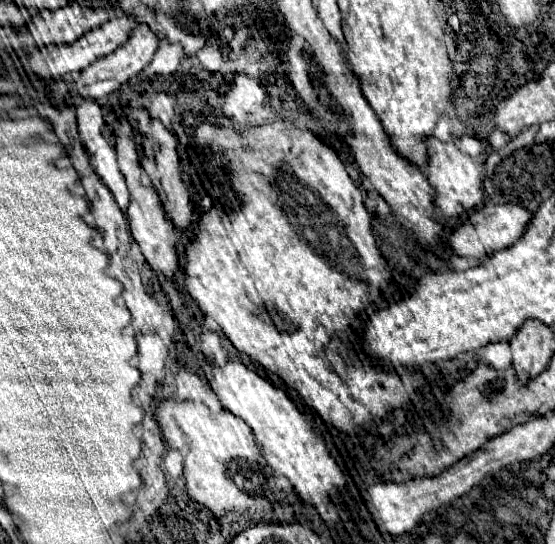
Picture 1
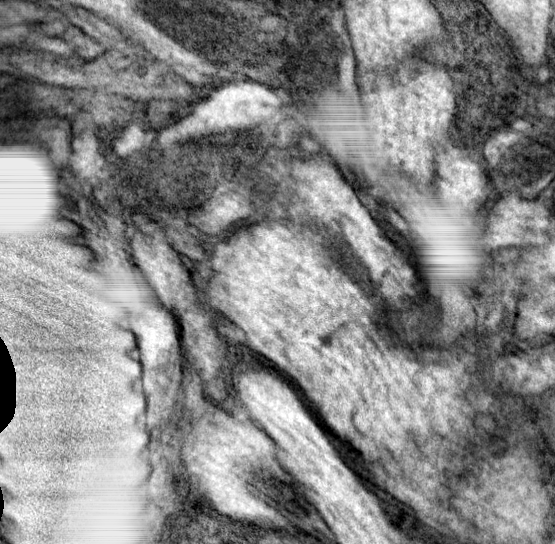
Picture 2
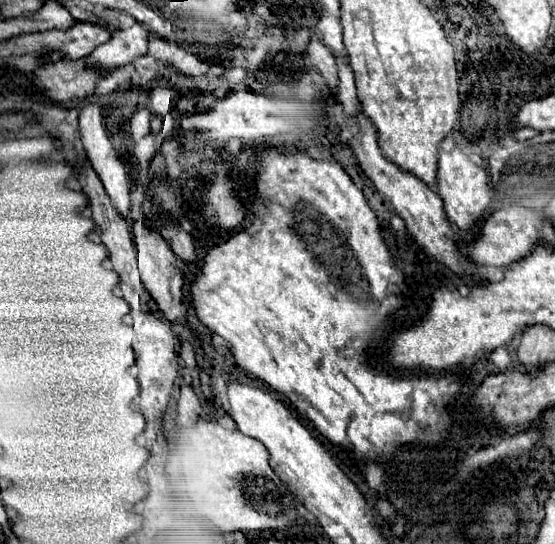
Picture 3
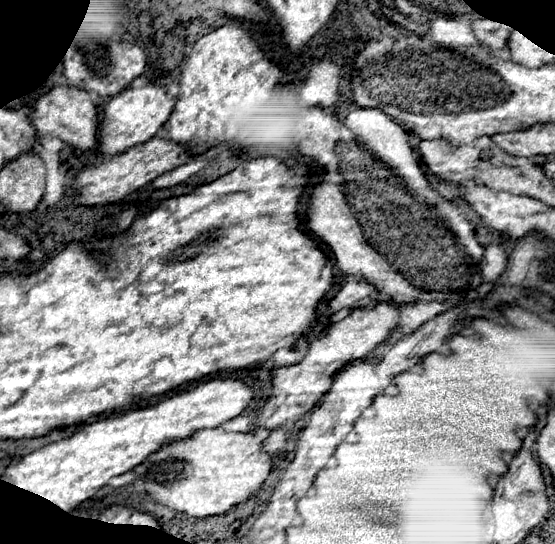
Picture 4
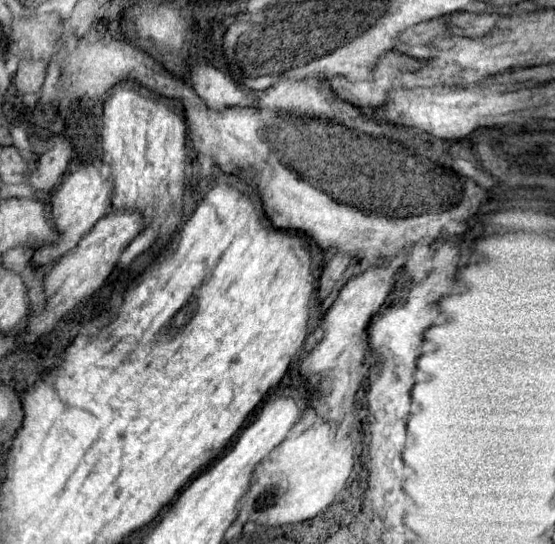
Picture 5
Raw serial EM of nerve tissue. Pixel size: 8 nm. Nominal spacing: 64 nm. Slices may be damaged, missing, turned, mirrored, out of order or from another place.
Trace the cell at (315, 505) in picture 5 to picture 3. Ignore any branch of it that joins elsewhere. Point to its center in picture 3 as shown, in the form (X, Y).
(227, 475)

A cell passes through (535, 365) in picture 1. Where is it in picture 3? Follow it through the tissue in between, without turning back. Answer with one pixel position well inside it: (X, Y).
(538, 346)

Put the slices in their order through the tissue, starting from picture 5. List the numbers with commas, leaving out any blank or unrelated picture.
5, 4, 2, 3, 1

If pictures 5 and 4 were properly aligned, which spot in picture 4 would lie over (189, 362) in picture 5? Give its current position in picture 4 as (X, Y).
(166, 298)

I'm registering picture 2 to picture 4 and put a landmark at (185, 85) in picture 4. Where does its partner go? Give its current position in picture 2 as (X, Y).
(440, 146)

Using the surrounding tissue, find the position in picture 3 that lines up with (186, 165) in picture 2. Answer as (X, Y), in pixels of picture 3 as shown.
(191, 177)

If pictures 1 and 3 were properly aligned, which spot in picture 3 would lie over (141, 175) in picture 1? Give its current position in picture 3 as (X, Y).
(140, 170)

